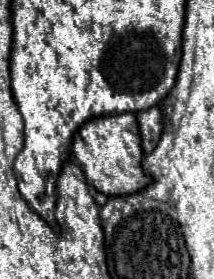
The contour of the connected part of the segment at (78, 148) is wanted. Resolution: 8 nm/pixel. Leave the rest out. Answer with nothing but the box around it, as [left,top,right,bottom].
[72,113,152,197]

